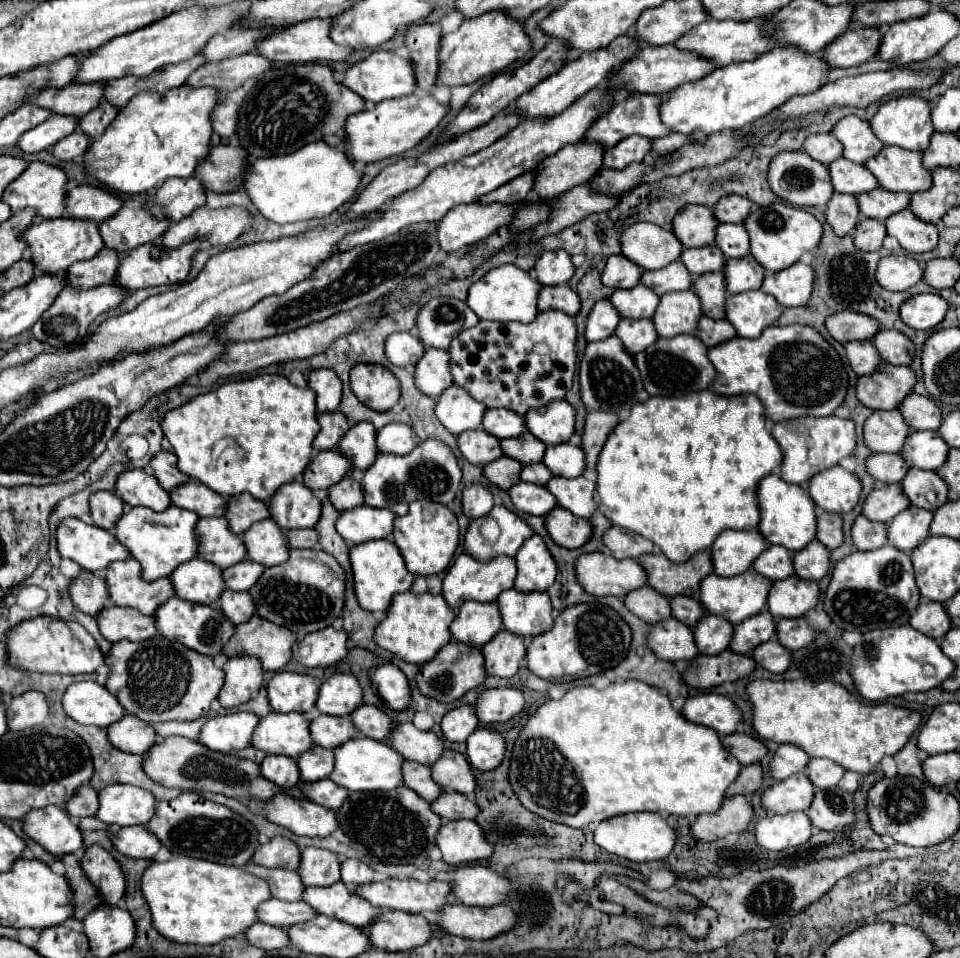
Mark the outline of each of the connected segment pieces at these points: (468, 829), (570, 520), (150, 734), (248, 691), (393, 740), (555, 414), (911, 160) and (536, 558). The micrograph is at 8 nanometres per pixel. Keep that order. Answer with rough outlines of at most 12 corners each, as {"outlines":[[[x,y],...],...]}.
{"outlines":[[[473,820],[445,822],[435,836],[451,866],[493,852]],[[555,506],[545,528],[555,544],[581,548],[591,538],[591,524]],[[125,714],[107,728],[113,748],[145,754],[155,732]],[[229,658],[217,698],[223,708],[245,704],[263,686],[257,658]],[[397,724],[385,744],[431,766],[443,752],[437,734]],[[569,402],[527,410],[525,426],[547,446],[573,434]],[[883,146],[865,166],[889,192],[931,186],[921,152]],[[541,536],[515,556],[519,592],[545,592],[557,576]]]}

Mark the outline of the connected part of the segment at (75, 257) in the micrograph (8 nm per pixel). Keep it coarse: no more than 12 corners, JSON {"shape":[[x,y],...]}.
{"shape":[[39,220],[23,234],[35,266],[61,274],[105,248],[99,222]]}

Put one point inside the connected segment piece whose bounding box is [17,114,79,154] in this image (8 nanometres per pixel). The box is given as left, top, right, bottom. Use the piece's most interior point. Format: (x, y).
(41, 137)

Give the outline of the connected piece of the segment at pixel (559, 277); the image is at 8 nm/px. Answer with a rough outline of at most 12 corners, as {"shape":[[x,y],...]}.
{"shape":[[565,250],[543,252],[533,266],[535,280],[567,284],[575,266]]}

